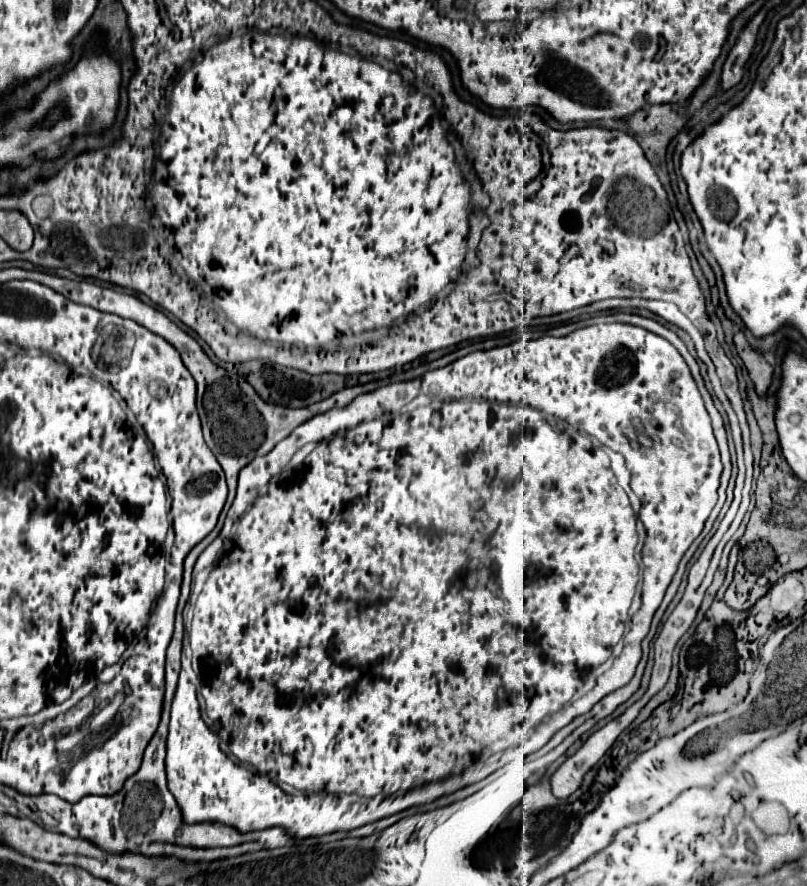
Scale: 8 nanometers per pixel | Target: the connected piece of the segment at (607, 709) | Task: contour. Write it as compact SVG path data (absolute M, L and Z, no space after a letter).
M659 607L657 609L657 613L655 613L655 619L653 619L653 623L651 623L651 631L649 631L649 635L643 639L643 657L641 657L641 663L639 663L639 667L637 667L637 671L635 671L635 675L633 675L633 679L625 685L625 687L621 687L621 689L617 689L617 691L613 691L613 693L609 693L607 697L603 697L599 703L597 703L597 715L595 717L591 717L591 719L587 719L581 727L579 727L579 731L581 733L585 733L587 729L591 729L601 717L607 717L609 713L613 713L615 711L615 707L617 705L621 705L623 701L627 701L637 689L639 689L639 683L641 683L641 675L643 675L643 669L645 669L645 663L647 663L647 653L649 653L649 643L651 643L651 639L653 639L653 635L655 635L655 631L657 631L657 623L661 621L661 615L663 615L663 607Z

